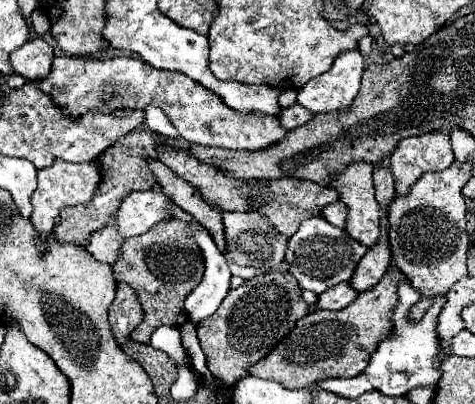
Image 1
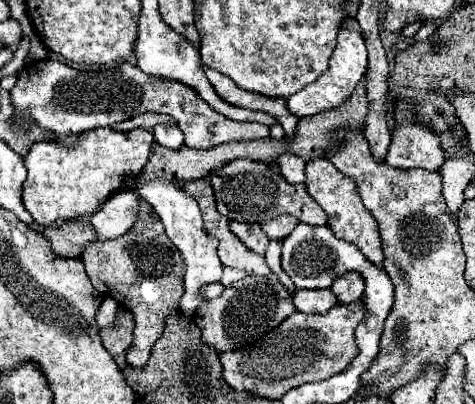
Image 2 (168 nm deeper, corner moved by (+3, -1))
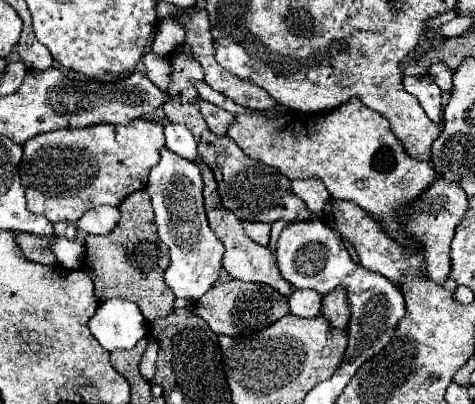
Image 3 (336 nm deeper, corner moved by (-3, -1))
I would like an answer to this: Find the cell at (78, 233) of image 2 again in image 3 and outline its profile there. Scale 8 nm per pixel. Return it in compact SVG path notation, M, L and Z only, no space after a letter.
M18 233L18 235L16 235L16 245L20 247L22 255L24 255L28 261L42 263L42 265L52 265L52 263L54 263L54 255L52 255L52 251L48 249L46 239L40 239L40 237L30 235L30 233Z

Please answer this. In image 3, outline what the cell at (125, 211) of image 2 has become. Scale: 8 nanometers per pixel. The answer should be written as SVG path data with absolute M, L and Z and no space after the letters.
M94 207L90 211L86 211L86 215L82 215L76 223L76 227L84 233L94 233L94 235L106 235L110 233L116 223L120 219L118 209L114 207Z

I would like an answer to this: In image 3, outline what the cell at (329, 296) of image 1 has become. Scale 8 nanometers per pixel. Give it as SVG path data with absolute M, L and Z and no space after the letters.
M294 289L290 295L288 295L288 307L290 307L290 313L296 315L296 317L316 317L318 311L320 311L320 305L322 305L322 295L320 293L314 293L310 289Z

